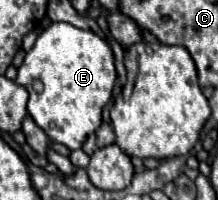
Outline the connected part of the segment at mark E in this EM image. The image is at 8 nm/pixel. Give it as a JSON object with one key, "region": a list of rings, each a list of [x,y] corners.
{"region":[[[52,23],[36,39],[32,51],[26,53],[16,83],[28,89],[28,113],[50,141],[62,143],[70,151],[80,149],[86,137],[100,127],[102,109],[112,97],[116,83],[114,55],[110,45],[94,31],[78,29],[70,23]]]}

